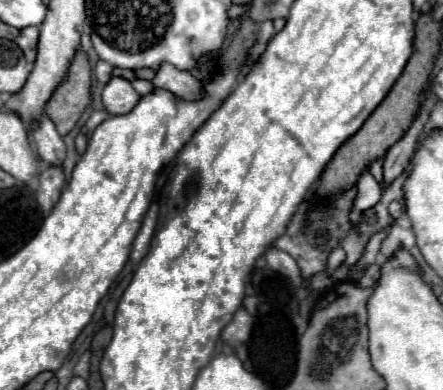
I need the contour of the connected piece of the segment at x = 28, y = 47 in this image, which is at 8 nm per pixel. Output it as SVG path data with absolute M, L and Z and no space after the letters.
M30 26L30 28L24 28L20 32L20 36L16 38L16 44L22 48L24 56L28 62L34 62L36 60L36 46L38 46L38 34L40 30L36 26Z

